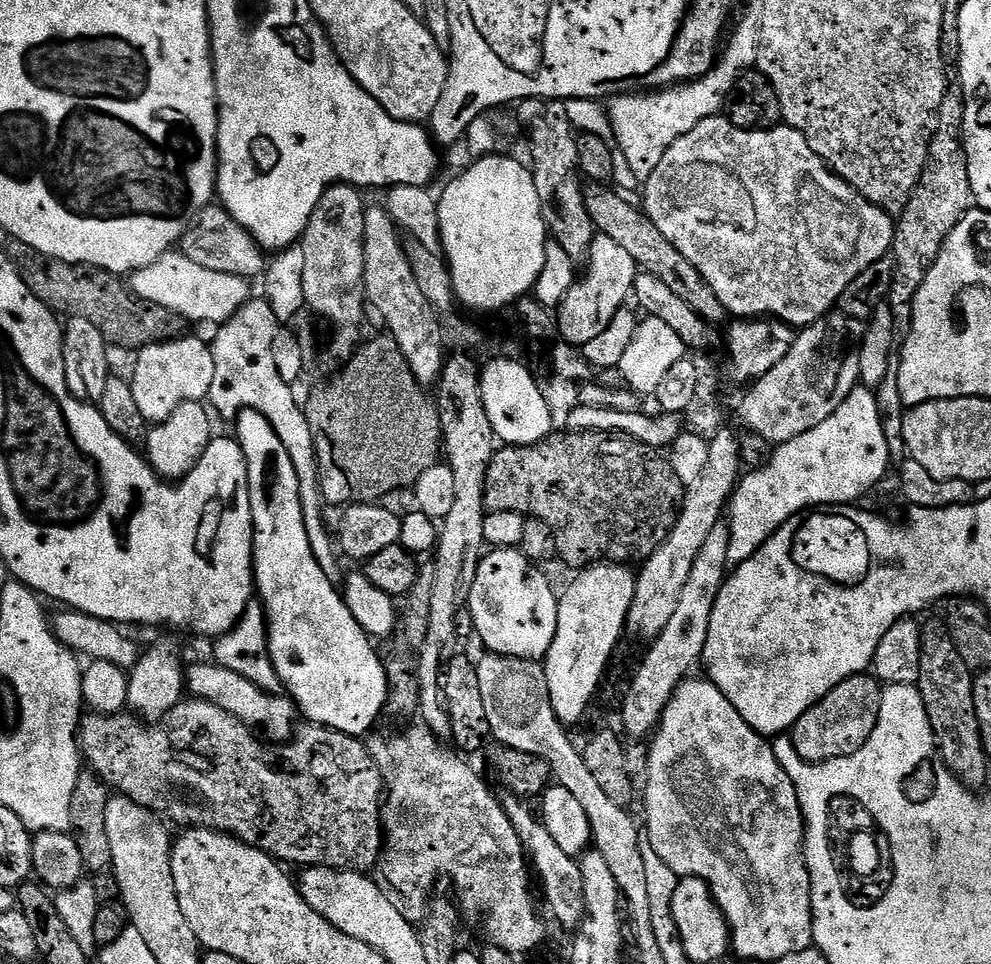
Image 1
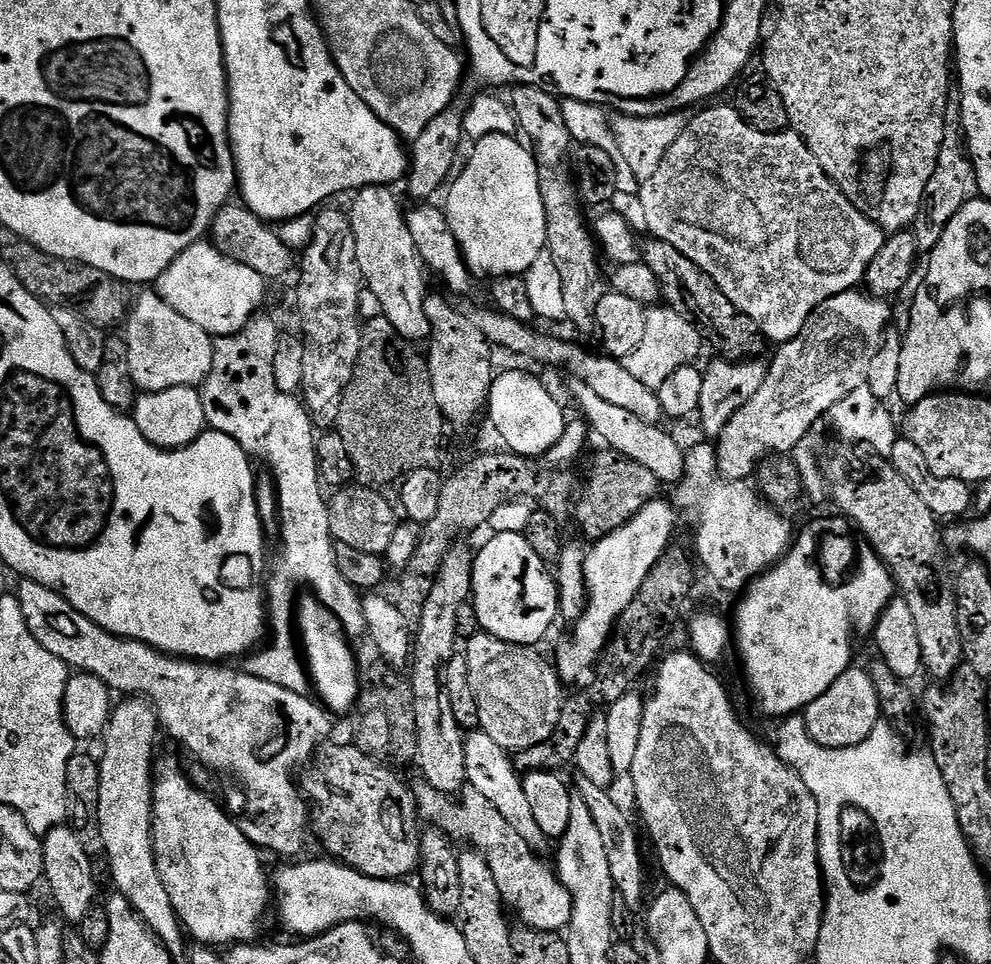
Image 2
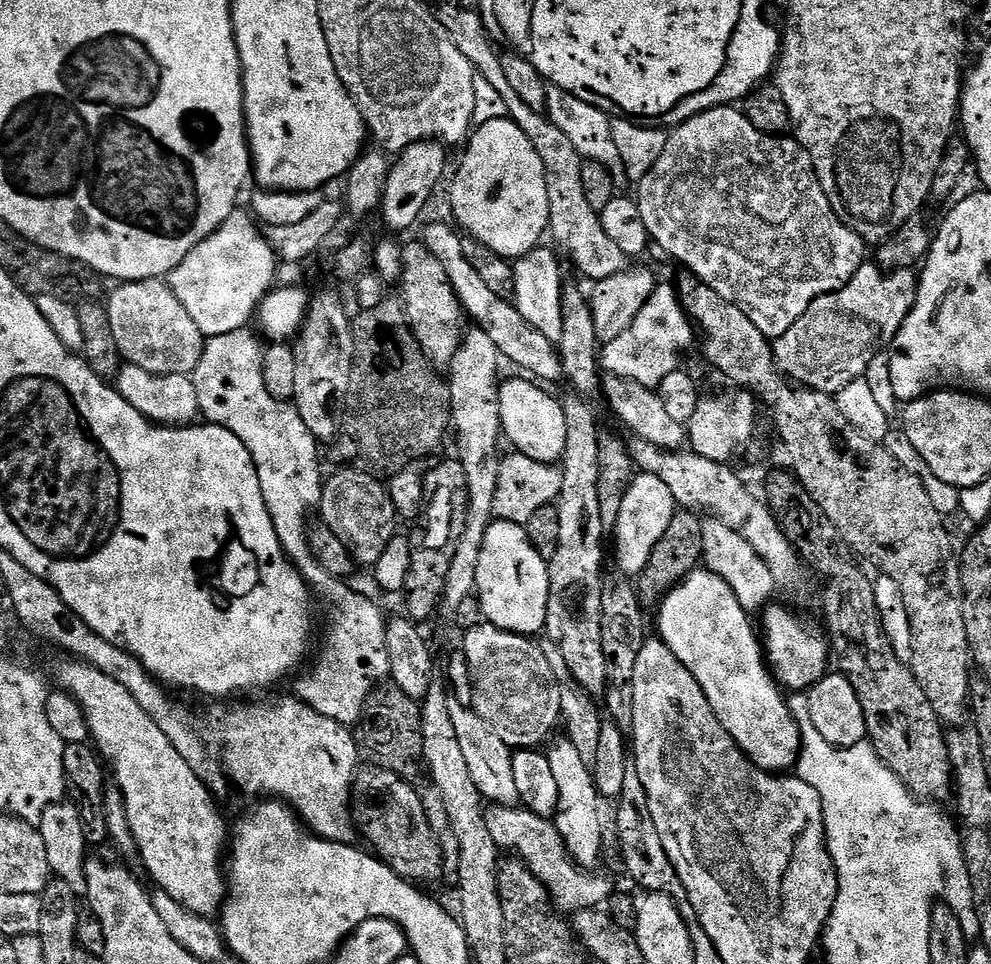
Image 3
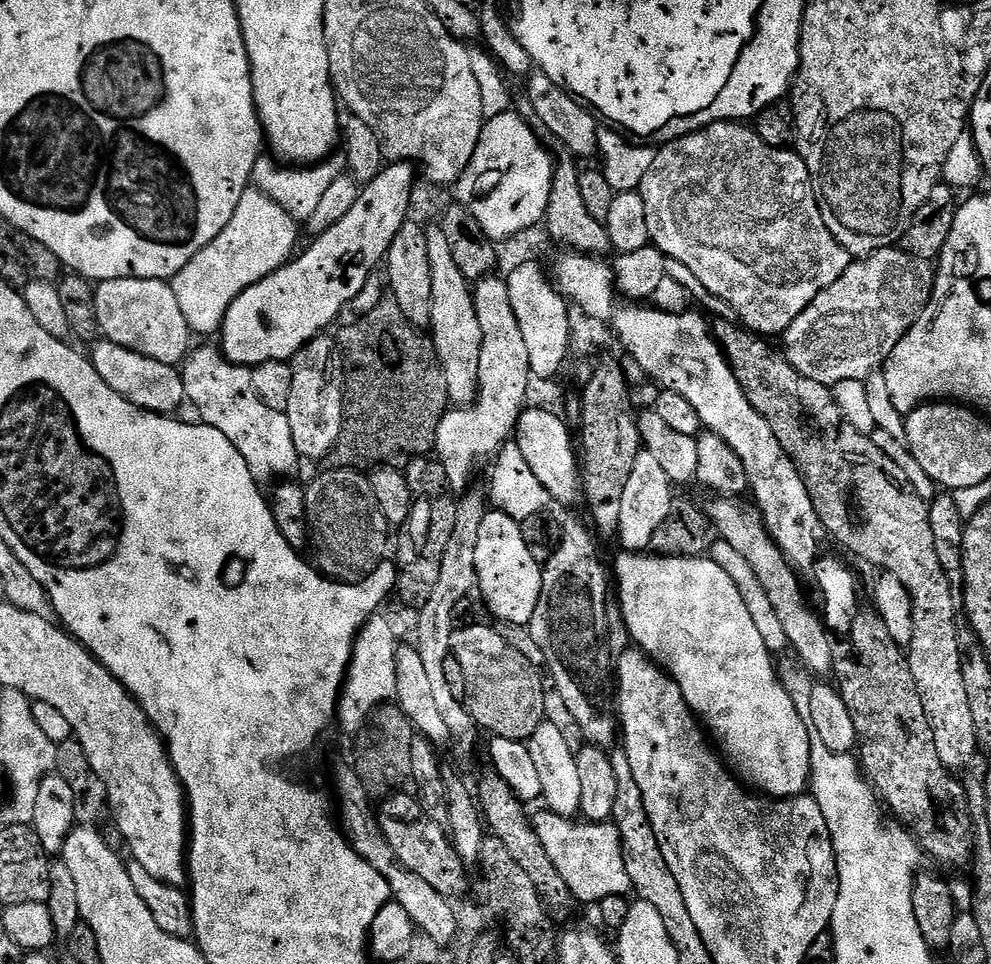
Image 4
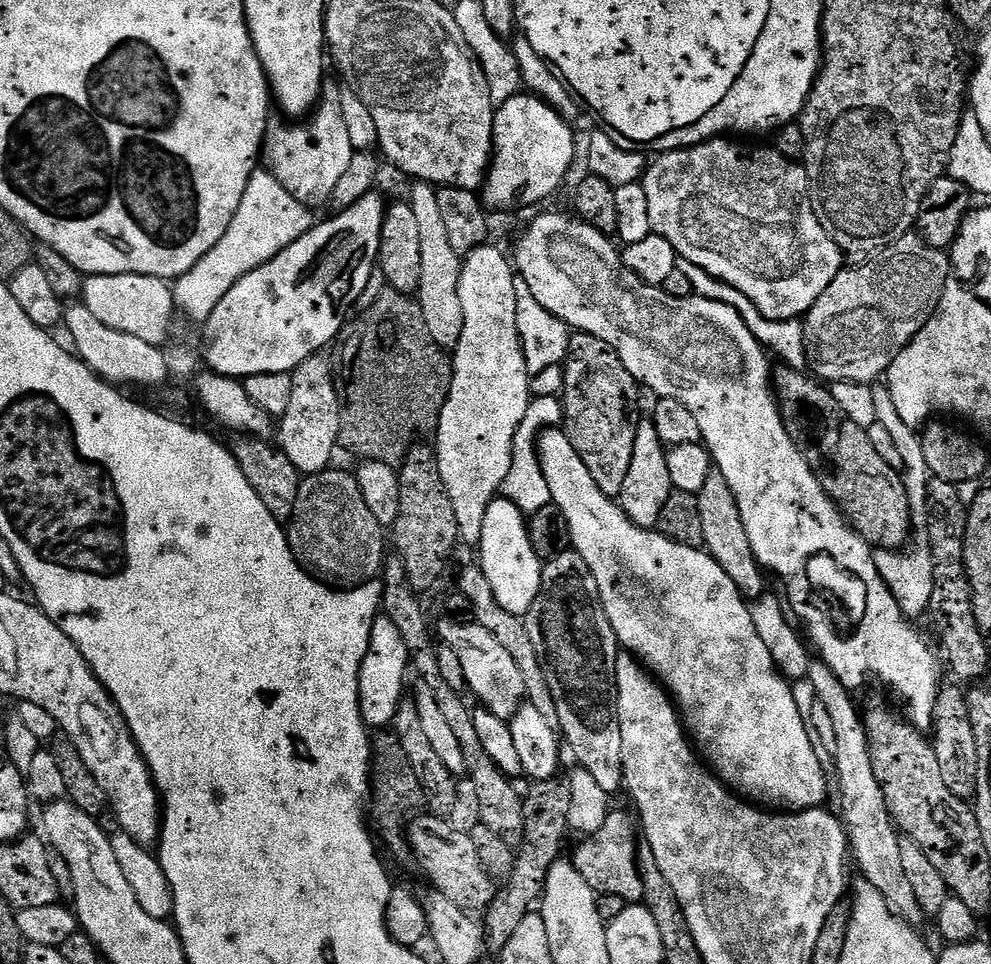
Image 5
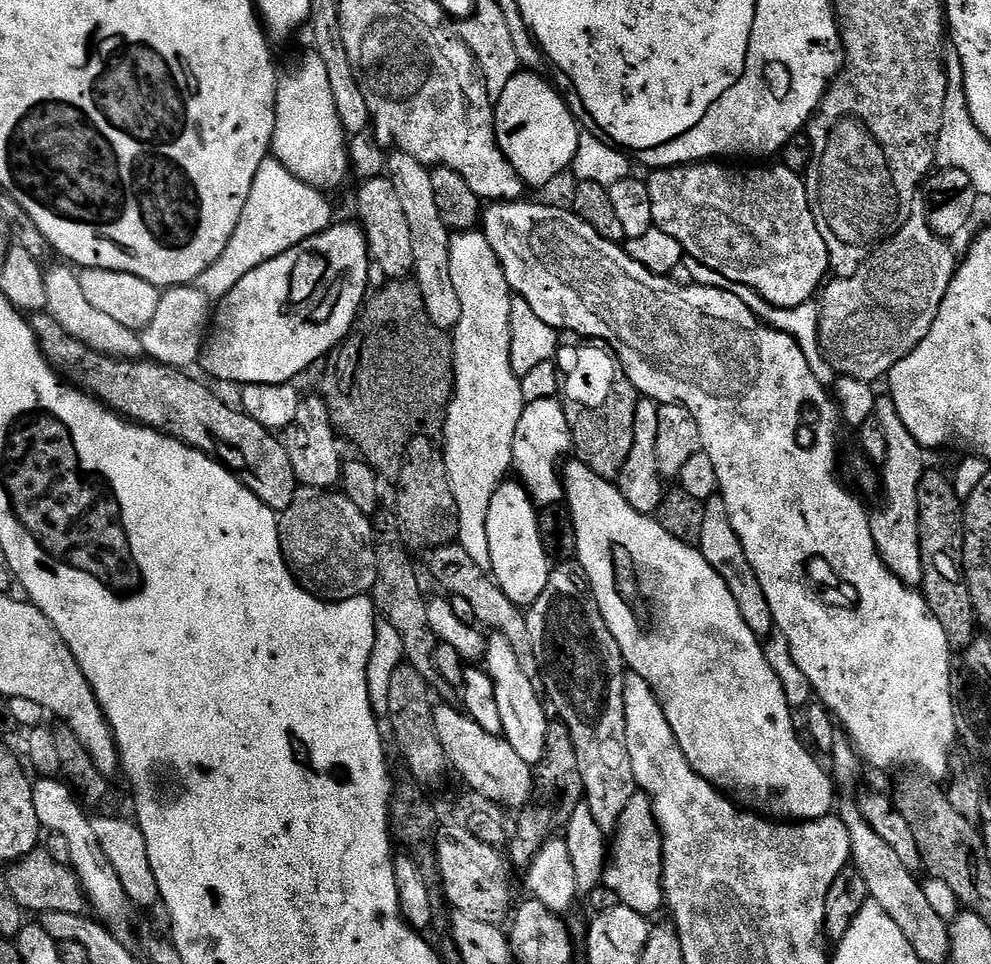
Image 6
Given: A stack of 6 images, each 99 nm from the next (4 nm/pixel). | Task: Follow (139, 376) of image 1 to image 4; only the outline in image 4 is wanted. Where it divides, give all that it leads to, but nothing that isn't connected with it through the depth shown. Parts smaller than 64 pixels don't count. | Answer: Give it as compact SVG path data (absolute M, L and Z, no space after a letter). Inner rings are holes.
M122 278L102 280L95 285L96 326L99 335L131 352L154 358L154 362L183 365L193 347L194 333L189 328L171 283L163 280Z

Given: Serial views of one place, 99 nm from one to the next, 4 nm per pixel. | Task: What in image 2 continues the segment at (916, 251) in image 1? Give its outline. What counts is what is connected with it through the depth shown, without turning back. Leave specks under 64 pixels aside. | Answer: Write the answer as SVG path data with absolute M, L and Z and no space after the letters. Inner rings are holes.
M949 91L948 105L944 115L944 137L942 138L942 146L938 150L938 162L934 166L934 174L930 174L930 182L926 186L920 214L910 229L916 239L917 249L924 254L931 252L934 246L938 246L946 226L954 218L954 214L958 214L958 210L962 210L962 206L968 203L974 192L972 161L966 155L966 141L960 122L959 103L959 91Z

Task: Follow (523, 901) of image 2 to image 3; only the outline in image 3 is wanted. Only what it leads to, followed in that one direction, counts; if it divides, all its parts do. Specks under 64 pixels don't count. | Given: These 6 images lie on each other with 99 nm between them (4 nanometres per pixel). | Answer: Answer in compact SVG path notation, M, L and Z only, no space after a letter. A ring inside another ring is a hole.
M496 806L487 813L490 834L497 848L505 853L514 854L515 859L524 861L534 878L548 892L549 901L557 913L575 914L599 909L603 905L600 903L612 892L611 882L604 876L592 876L596 874L572 861L572 855L566 850L552 820L543 820L527 810L520 810L517 816L512 816L512 812L511 807Z

